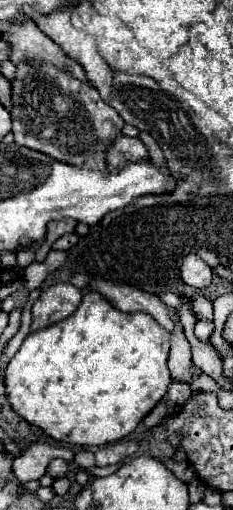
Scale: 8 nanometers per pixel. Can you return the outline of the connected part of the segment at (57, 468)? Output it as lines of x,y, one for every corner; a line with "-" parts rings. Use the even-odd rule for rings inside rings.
54,459
54,461
50,461
50,465
48,465
48,475
52,475
52,477
64,477
66,475
66,471
68,471
68,461
64,461
64,459

